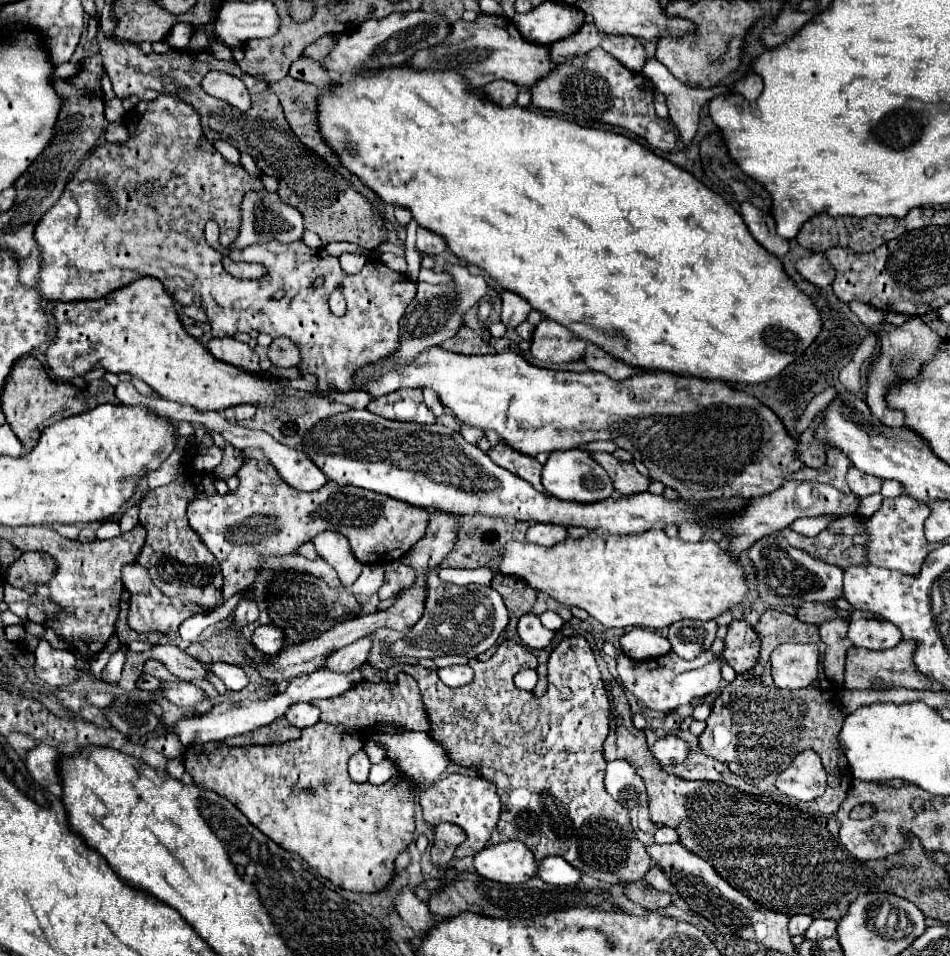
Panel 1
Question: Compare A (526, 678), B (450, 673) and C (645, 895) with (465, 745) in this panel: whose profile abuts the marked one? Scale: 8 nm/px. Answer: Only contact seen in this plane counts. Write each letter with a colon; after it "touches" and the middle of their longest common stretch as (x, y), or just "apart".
A: touches (518, 687)
B: touches (457, 686)
C: touches (633, 881)

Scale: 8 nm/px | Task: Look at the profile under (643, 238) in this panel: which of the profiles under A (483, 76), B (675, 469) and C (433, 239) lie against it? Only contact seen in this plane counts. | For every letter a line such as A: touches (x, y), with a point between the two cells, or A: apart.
A: touches (448, 70)
B: touches (689, 376)
C: touches (438, 234)

